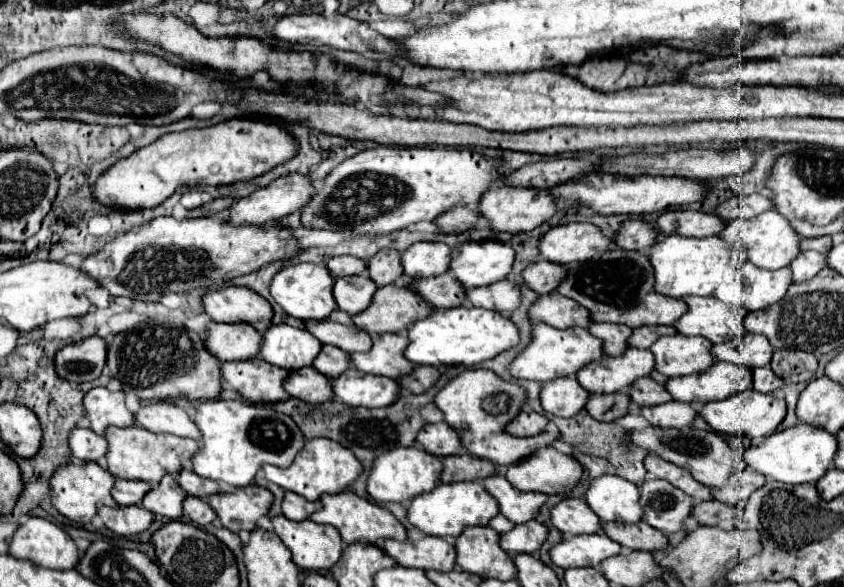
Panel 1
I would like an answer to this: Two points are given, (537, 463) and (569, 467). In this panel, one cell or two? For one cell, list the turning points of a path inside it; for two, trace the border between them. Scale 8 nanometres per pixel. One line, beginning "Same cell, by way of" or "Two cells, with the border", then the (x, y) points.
Same cell, by way of (550, 473)

